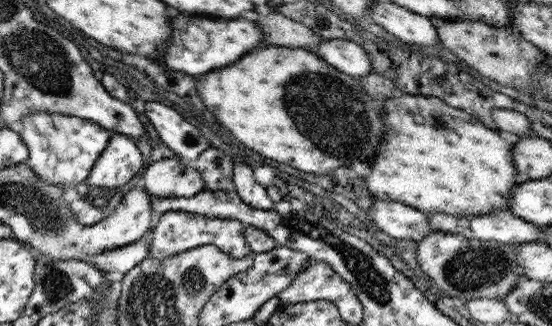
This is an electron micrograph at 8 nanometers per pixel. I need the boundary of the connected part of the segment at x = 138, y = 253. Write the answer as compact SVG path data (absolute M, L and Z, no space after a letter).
M148 235L136 243L117 247L116 249L105 249L98 255L89 257L90 265L94 265L101 271L127 272L142 263L149 254Z

